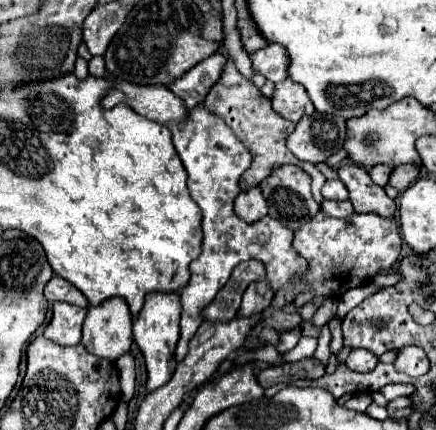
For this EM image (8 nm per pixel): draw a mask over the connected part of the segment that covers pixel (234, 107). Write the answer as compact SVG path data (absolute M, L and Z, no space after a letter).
M228 57L226 59L226 65L222 69L222 77L214 83L214 87L210 89L210 93L206 95L204 99L204 107L218 113L226 123L228 127L232 127L232 131L240 137L240 141L250 149L252 153L252 167L242 175L240 179L240 187L242 189L250 189L254 185L258 185L260 181L264 181L274 169L282 167L282 165L296 165L300 167L304 173L310 175L312 179L312 193L314 193L314 199L318 203L322 203L322 185L326 181L326 177L312 165L312 163L304 163L300 159L296 159L290 149L286 149L286 137L294 131L294 123L282 119L278 113L274 113L270 101L250 83L246 81L238 69L234 67L234 61Z

